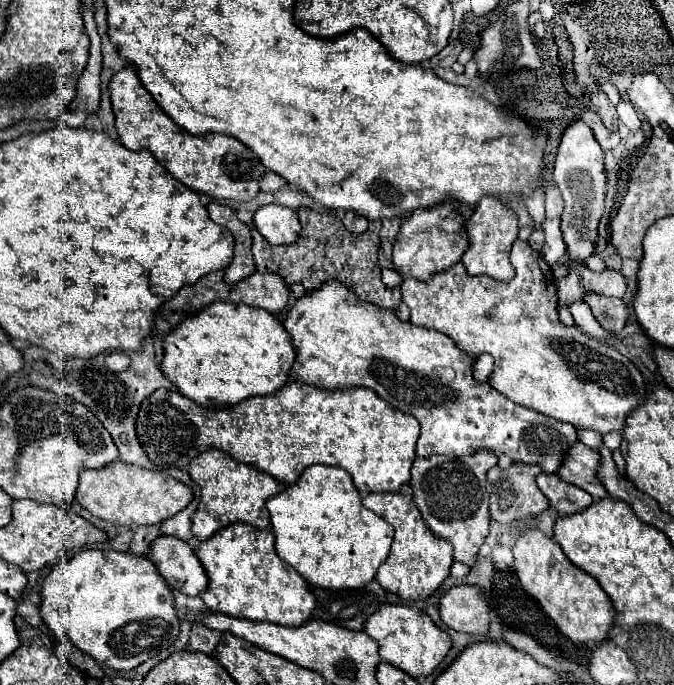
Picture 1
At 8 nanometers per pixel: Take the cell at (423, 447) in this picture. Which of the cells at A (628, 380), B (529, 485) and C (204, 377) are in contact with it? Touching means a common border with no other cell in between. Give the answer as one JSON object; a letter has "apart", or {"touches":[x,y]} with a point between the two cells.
{"A":{"touches":[529,407]},"B":{"touches":[529,463]},"C":{"touches":[293,347]}}

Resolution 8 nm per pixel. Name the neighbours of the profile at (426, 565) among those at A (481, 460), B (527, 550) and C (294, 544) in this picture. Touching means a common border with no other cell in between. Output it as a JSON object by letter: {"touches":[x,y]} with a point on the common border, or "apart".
{"A":{"touches":[444,539]},"B":"apart","C":{"touches":[387,523]}}

